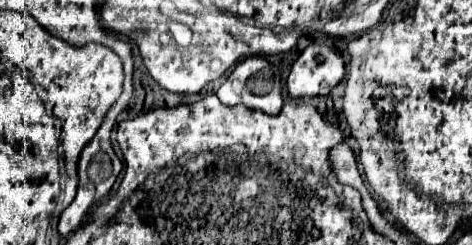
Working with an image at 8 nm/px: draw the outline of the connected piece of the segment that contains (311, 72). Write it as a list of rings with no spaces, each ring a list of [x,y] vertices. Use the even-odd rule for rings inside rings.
[[[310,44],[292,64],[288,92],[292,98],[328,94],[344,76],[342,56],[322,44]]]

